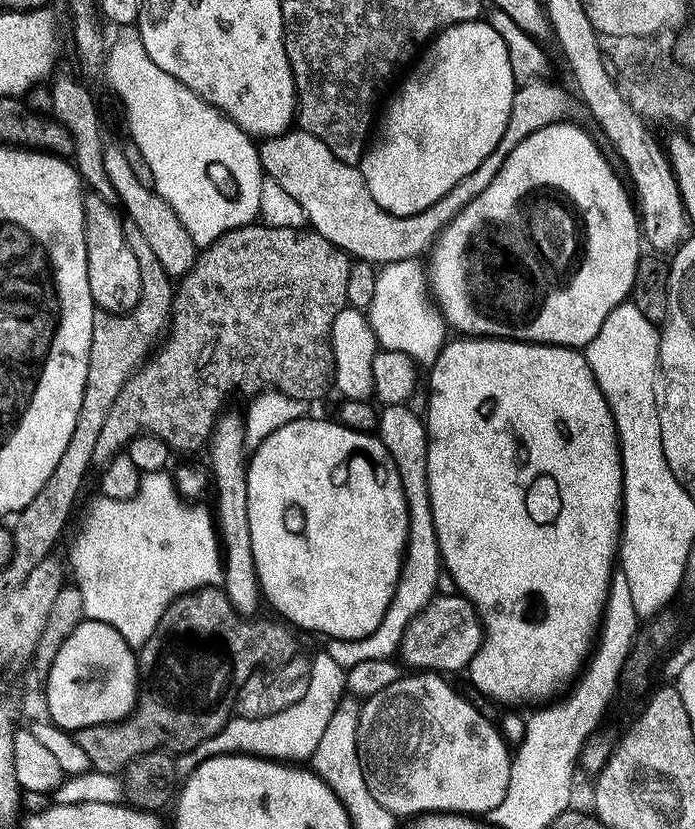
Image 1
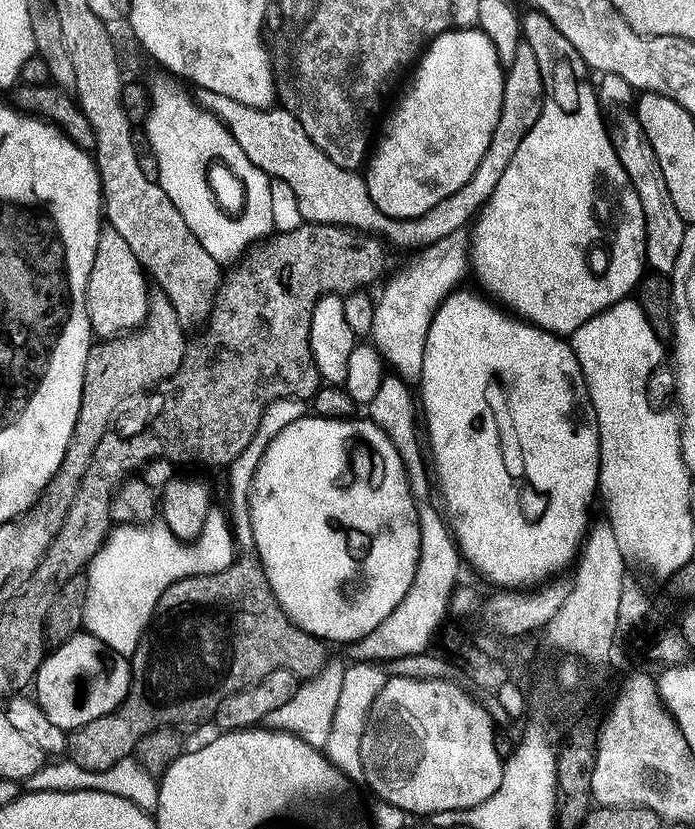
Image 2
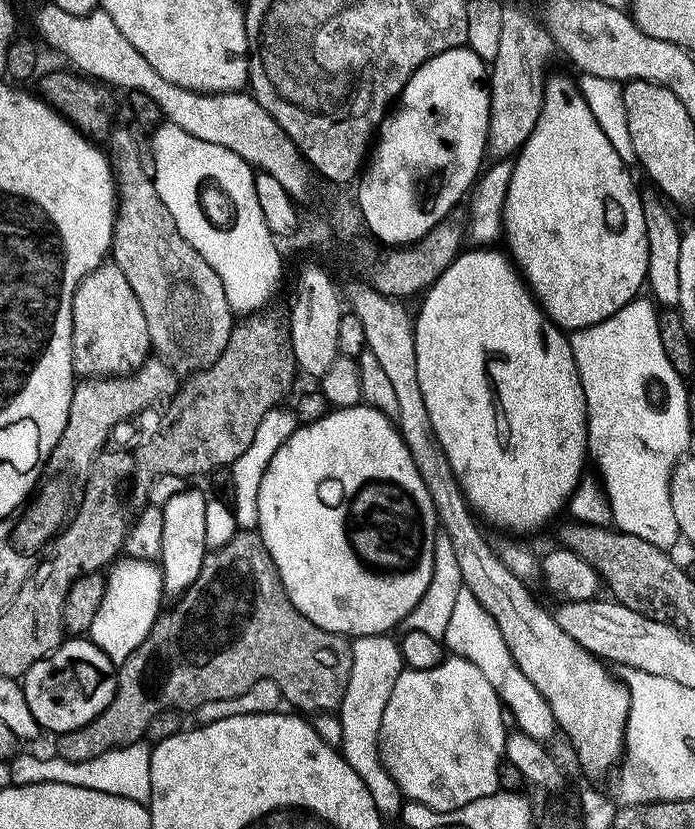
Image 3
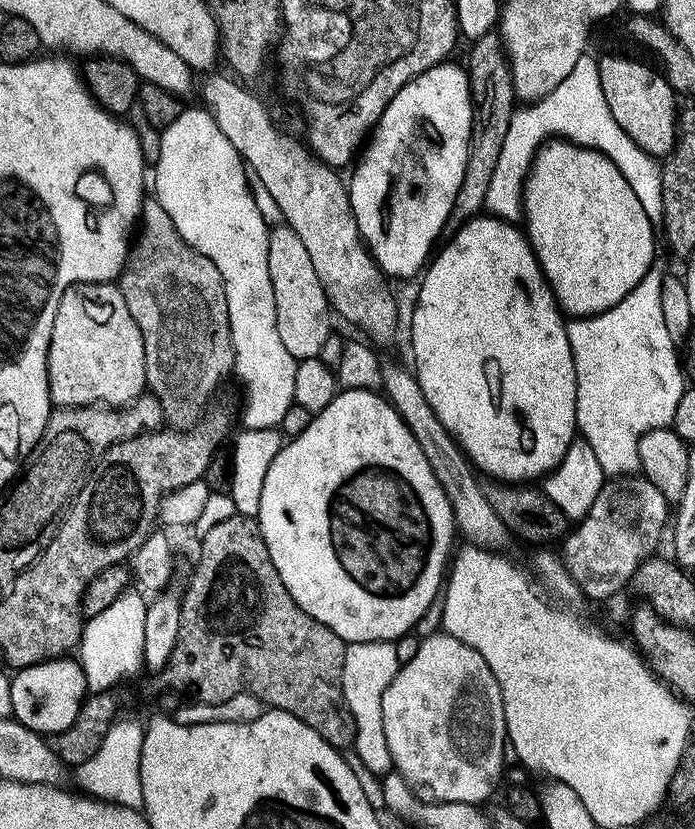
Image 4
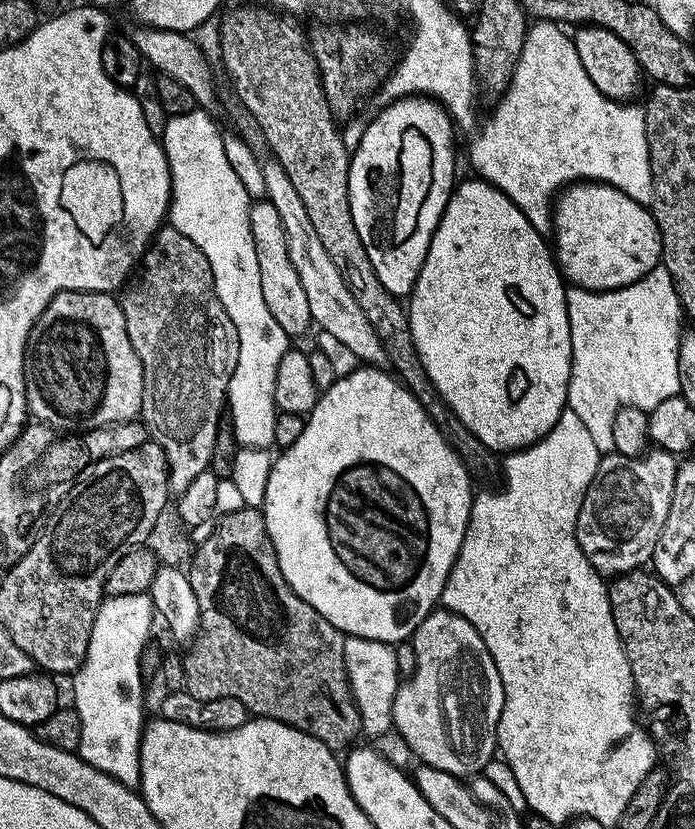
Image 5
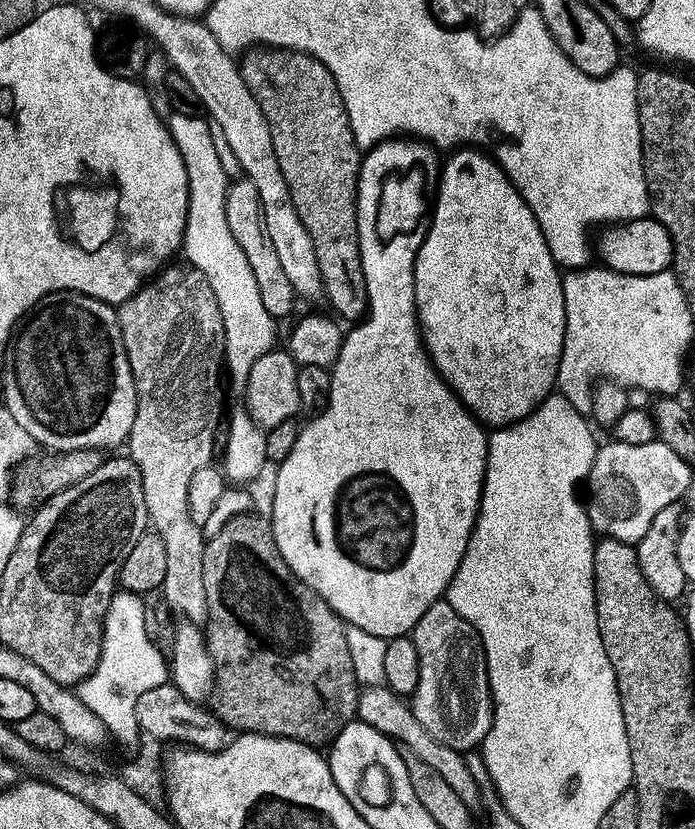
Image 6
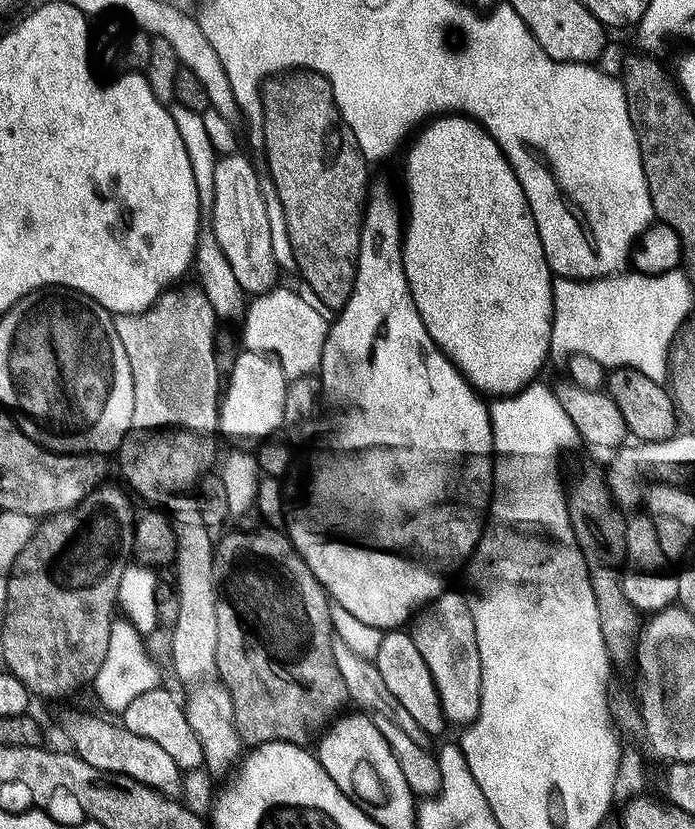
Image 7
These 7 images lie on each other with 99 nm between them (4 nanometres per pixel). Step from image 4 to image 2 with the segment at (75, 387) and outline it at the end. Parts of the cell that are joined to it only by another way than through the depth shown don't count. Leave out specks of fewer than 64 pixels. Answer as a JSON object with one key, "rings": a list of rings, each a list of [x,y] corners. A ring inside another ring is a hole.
{"rings":[[[96,248],[94,262],[90,266],[90,278],[86,286],[86,310],[88,311],[89,324],[93,333],[100,338],[115,338],[123,336],[144,323],[148,313],[148,293],[150,291],[150,280],[142,266],[136,268],[138,258],[132,260],[134,250],[128,252],[129,248]]]}

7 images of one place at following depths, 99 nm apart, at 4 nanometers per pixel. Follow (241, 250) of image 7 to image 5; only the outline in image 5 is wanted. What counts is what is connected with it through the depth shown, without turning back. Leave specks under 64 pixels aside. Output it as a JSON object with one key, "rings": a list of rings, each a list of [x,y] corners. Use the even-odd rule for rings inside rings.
{"rings":[[[260,198],[252,204],[250,230],[254,234],[254,248],[258,250],[258,274],[261,275],[263,300],[285,334],[289,338],[296,338],[308,327],[311,329],[314,323],[306,293],[302,288],[301,279],[298,278],[298,270],[294,270],[294,262],[290,262],[286,230],[282,226],[278,210],[274,210],[268,199]]]}

